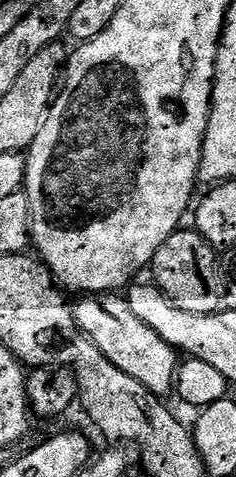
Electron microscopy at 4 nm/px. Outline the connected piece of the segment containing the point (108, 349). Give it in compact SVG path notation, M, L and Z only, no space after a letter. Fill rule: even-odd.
M88 294L75 301L74 311L80 329L118 366L118 370L138 378L146 390L164 398L176 387L178 353L166 341L150 328L134 310L130 310L127 299L120 294Z

